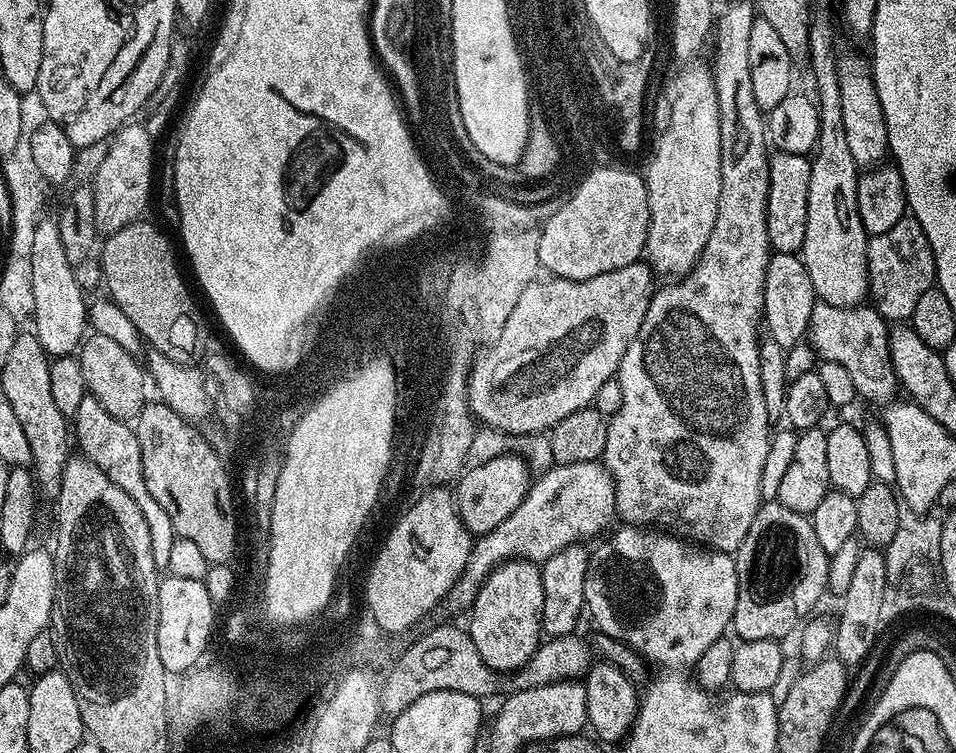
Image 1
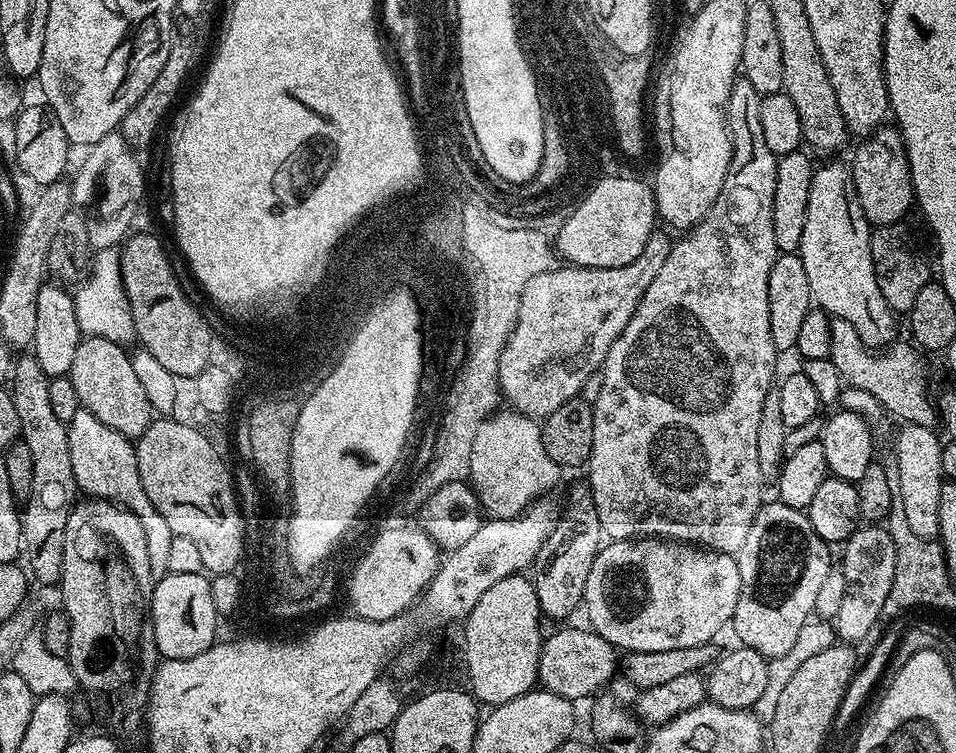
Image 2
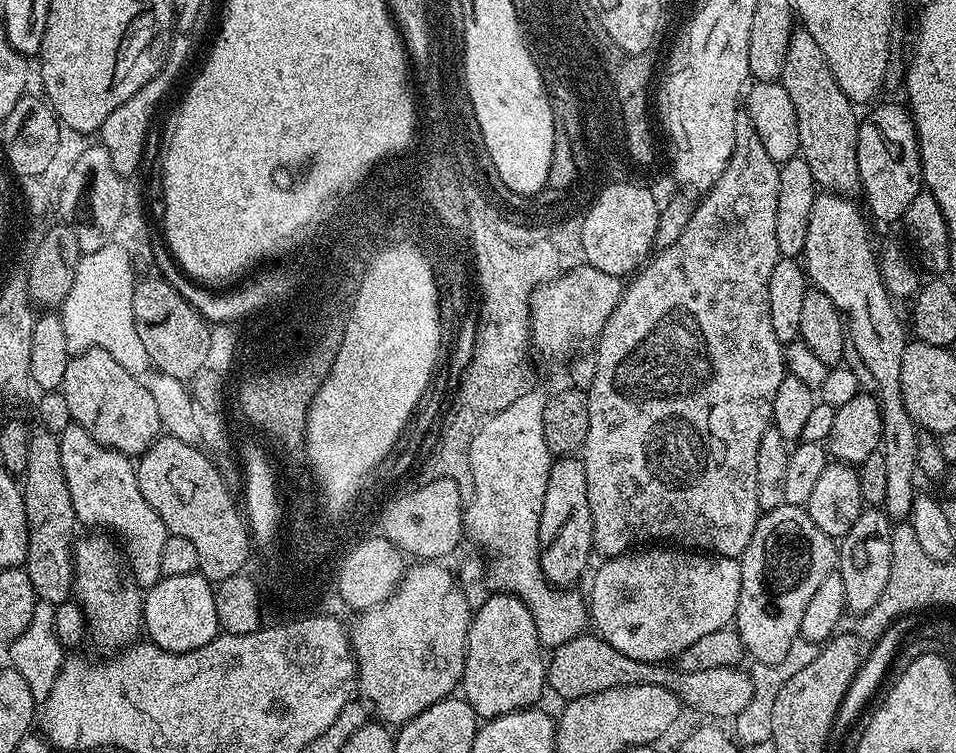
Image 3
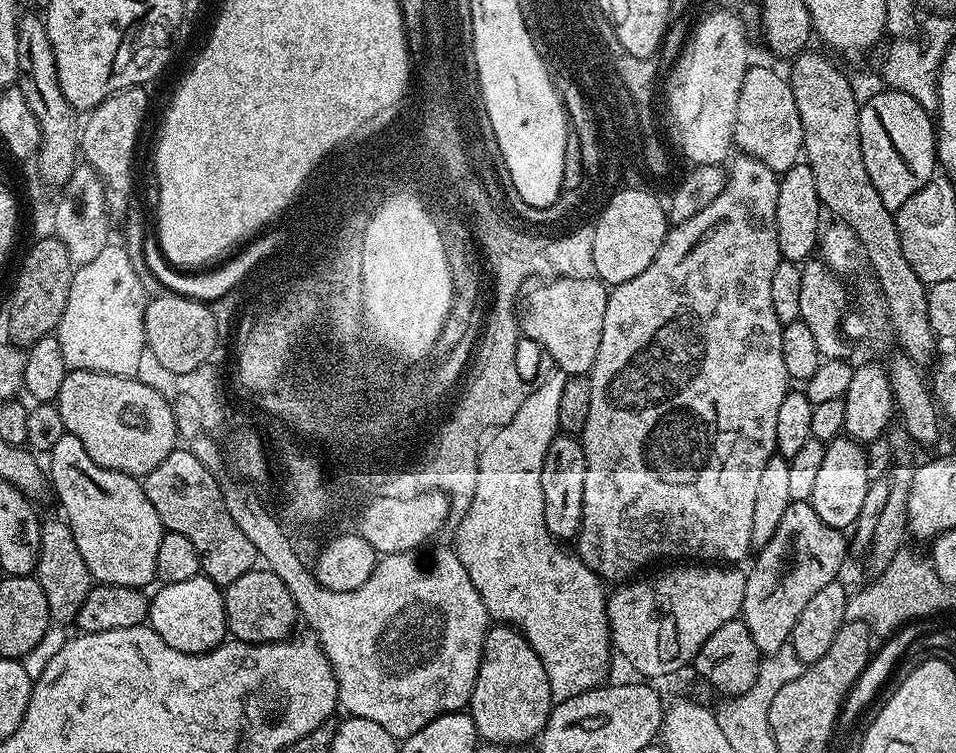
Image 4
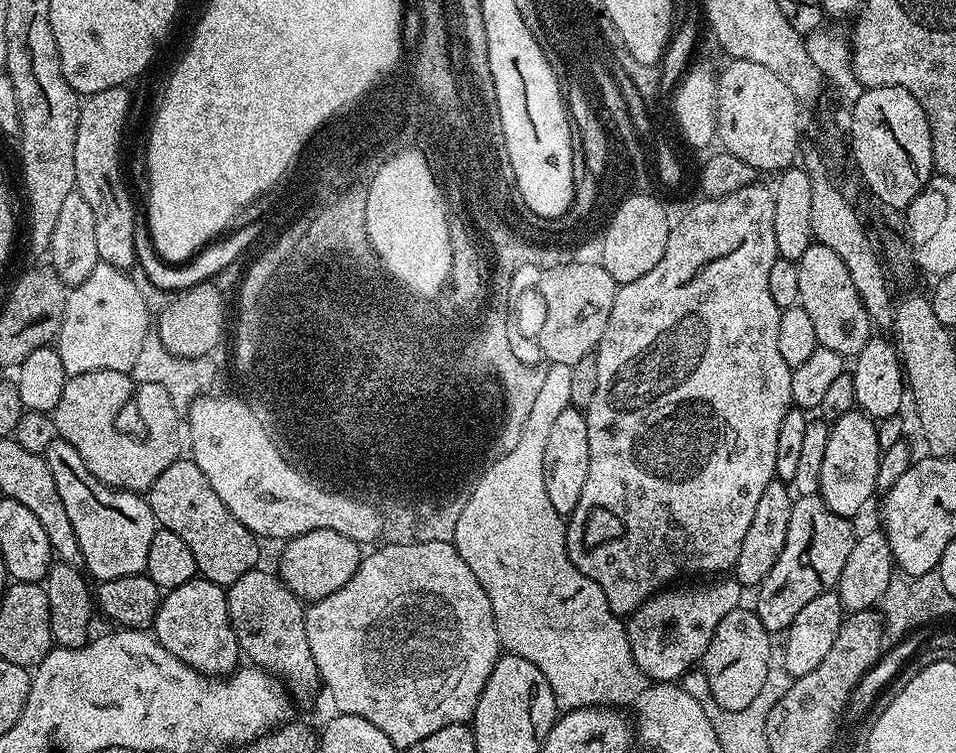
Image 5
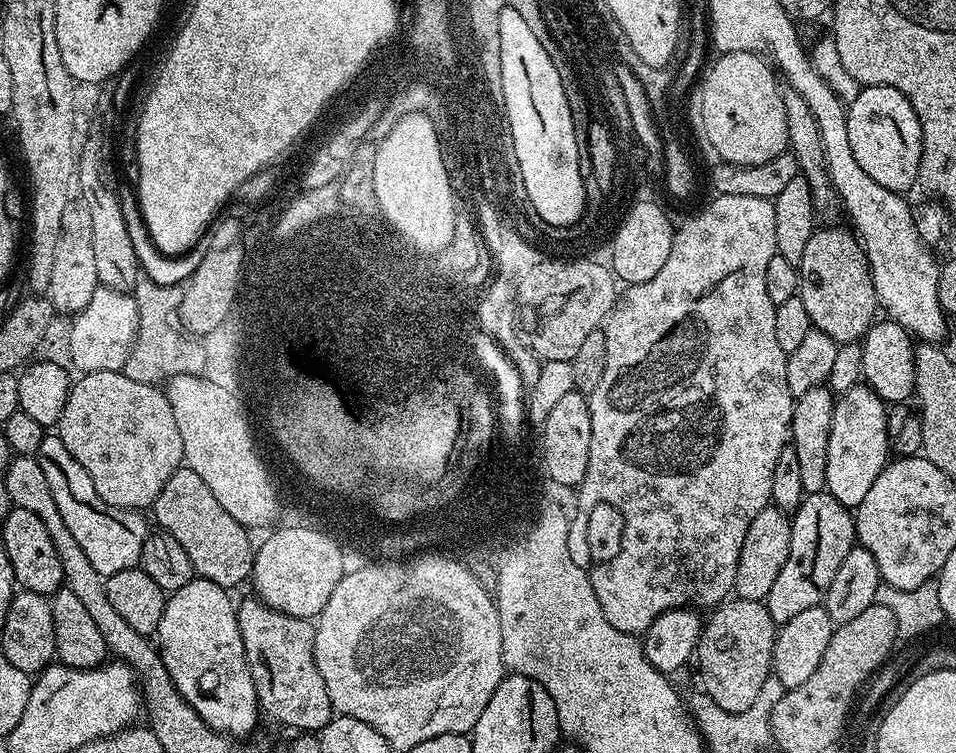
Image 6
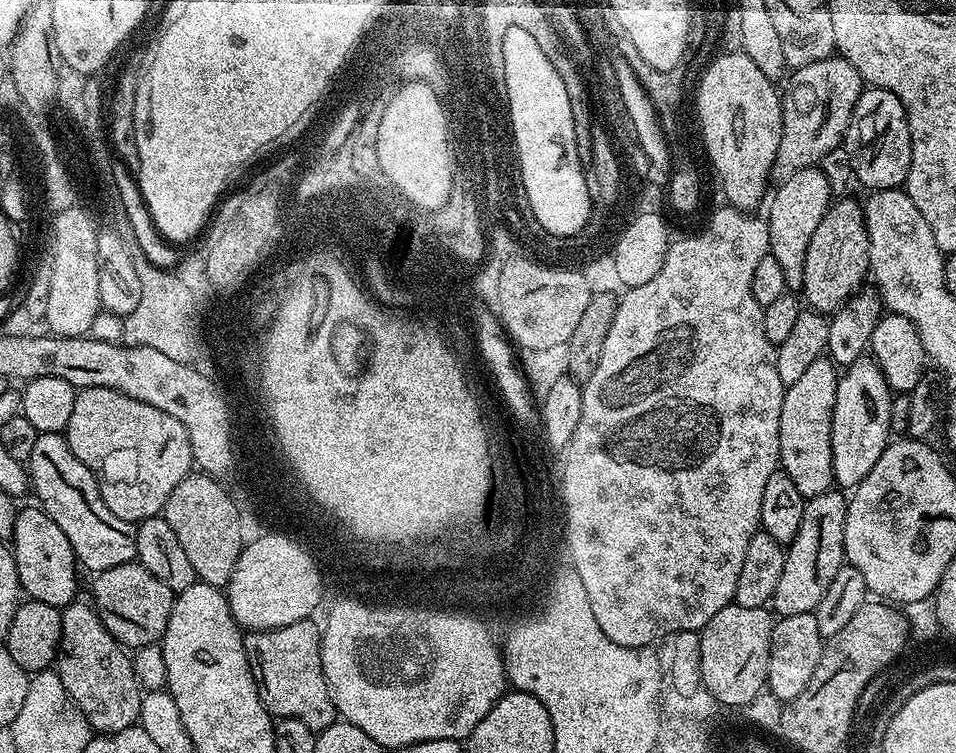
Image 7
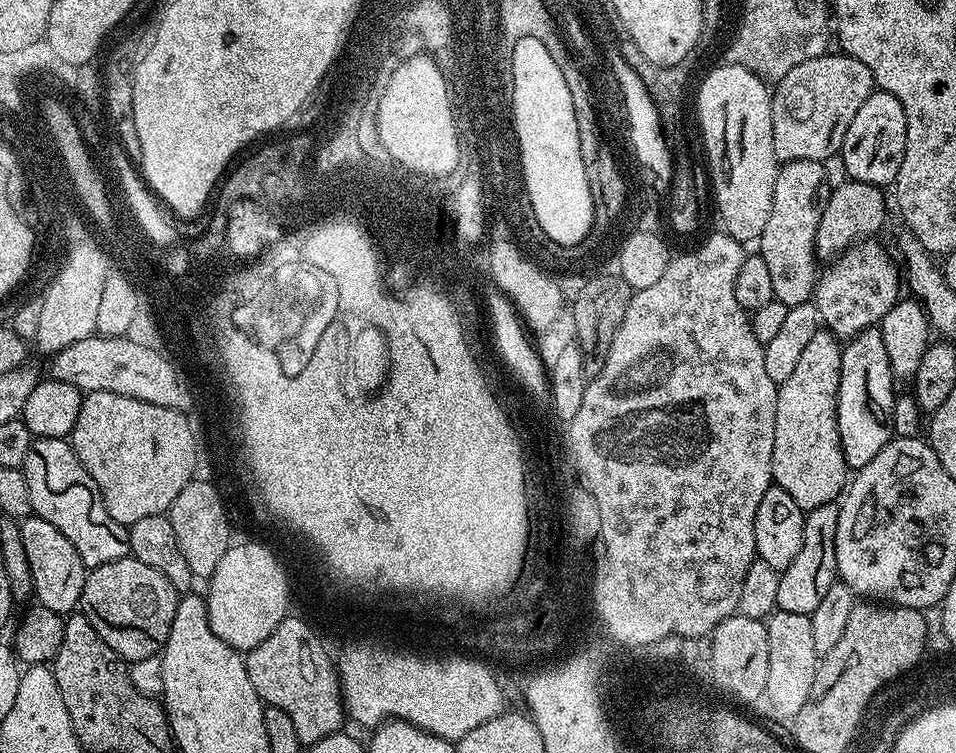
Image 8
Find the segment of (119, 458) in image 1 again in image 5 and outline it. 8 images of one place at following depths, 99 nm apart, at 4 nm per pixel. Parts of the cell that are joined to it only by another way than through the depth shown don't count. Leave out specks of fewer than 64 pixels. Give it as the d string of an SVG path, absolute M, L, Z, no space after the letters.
M56 439L44 451L44 461L50 466L50 474L54 474L54 486L58 486L58 494L62 497L62 506L66 506L66 515L74 526L74 535L78 537L78 546L82 546L84 568L96 575L97 581L123 576L139 576L146 569L146 554L150 554L150 542L158 527L154 514L150 510L147 499L138 492L122 492L108 488L90 470L86 470L86 462L78 458L78 450L70 446L70 442Z

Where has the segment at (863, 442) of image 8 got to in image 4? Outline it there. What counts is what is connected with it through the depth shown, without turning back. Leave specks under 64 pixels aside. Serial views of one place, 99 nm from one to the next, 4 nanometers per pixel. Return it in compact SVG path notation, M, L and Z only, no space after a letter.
M841 434L835 440L827 441L822 467L818 469L814 481L814 494L810 503L814 506L814 514L826 522L826 526L834 526L841 530L853 527L862 514L862 502L866 502L866 490L870 483L866 470L865 445L858 440L850 440Z

